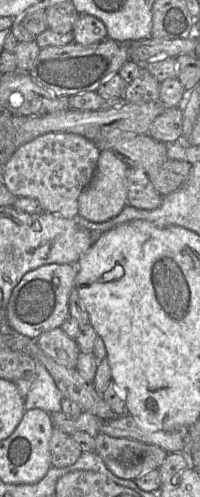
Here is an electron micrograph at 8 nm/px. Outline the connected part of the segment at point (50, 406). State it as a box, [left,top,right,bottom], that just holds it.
[25,362,62,414]

